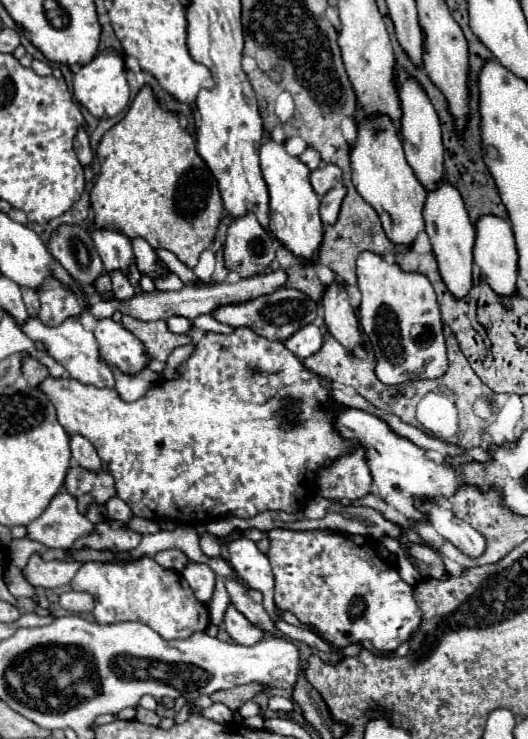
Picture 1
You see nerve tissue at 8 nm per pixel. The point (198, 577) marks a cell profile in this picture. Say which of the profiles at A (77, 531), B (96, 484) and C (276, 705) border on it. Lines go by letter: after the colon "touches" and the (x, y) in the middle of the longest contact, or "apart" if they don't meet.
A: apart
B: apart
C: apart

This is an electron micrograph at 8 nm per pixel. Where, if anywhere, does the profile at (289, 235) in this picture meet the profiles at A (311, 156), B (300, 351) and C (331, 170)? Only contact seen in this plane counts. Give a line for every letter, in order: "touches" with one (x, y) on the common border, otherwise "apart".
A: touches (304, 164)
B: apart
C: touches (312, 186)

